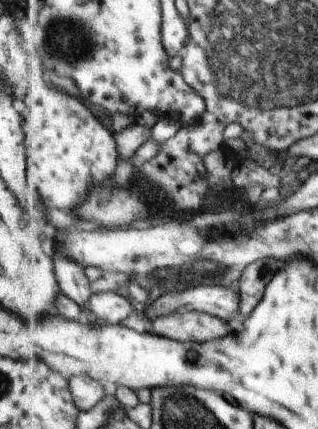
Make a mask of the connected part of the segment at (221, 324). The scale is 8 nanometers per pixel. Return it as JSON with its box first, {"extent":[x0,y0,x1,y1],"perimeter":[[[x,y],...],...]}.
{"extent":[151,312,233,342],"perimeter":[[[177,312],[167,316],[151,319],[154,332],[165,338],[179,342],[211,342],[233,334],[227,320],[213,314],[193,312]]]}

